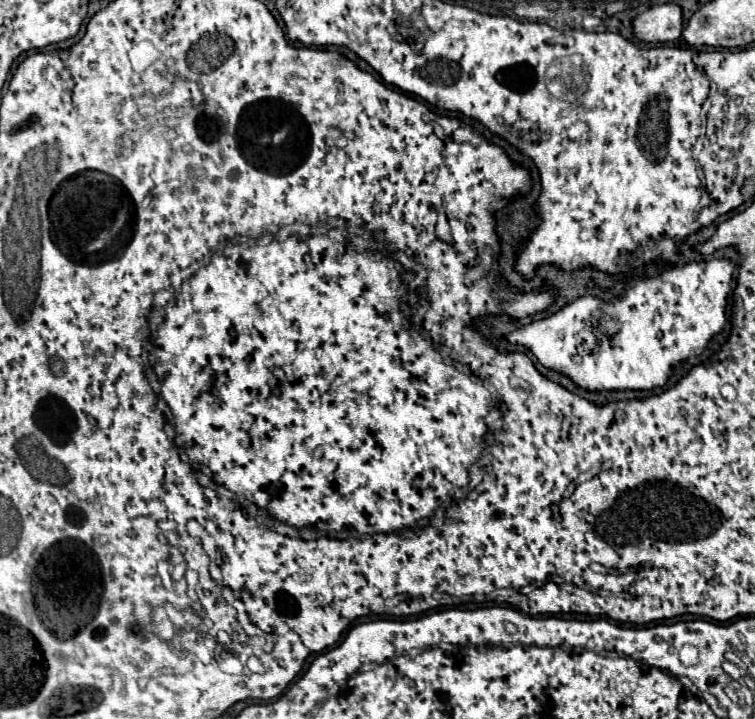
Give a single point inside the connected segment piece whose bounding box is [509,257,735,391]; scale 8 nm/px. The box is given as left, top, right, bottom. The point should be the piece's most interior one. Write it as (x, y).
(631, 344)

